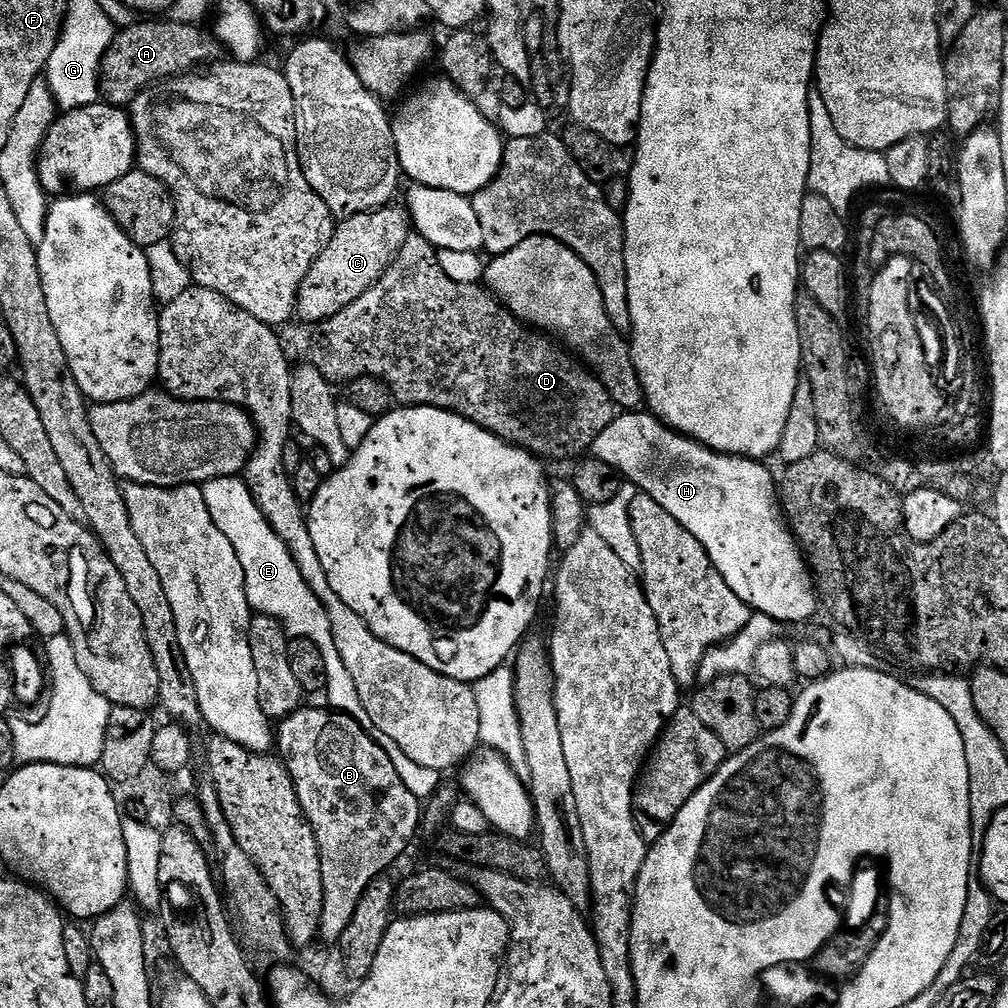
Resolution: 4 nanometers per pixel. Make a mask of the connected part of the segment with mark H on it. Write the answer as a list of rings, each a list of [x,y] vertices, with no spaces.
[[[628,410],[617,415],[610,426],[592,443],[595,459],[614,466],[627,483],[636,485],[643,495],[654,498],[662,510],[666,510],[708,551],[712,565],[722,574],[726,586],[742,598],[752,612],[769,615],[777,622],[793,620],[800,624],[811,621],[818,605],[818,584],[812,575],[788,527],[784,509],[780,506],[778,480],[767,468],[767,463],[749,460],[746,456],[734,456],[716,452],[704,444],[674,431],[664,421],[648,410]]]

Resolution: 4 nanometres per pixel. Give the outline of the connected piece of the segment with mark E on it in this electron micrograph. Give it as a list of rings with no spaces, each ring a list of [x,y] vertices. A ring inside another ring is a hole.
[[[240,476],[214,478],[206,481],[202,487],[206,510],[210,510],[210,516],[214,518],[218,530],[222,530],[222,534],[230,538],[230,546],[234,546],[238,562],[242,562],[249,605],[259,615],[274,616],[285,629],[303,634],[316,643],[318,650],[322,650],[322,658],[326,658],[327,703],[335,711],[353,716],[367,732],[375,733],[374,722],[370,722],[370,714],[366,714],[362,698],[358,698],[358,686],[354,686],[354,678],[350,678],[350,670],[346,670],[346,662],[342,662],[342,654],[338,654],[338,646],[334,646],[334,634],[326,610],[300,573],[286,542],[272,529],[262,510],[254,502],[247,480]]]

